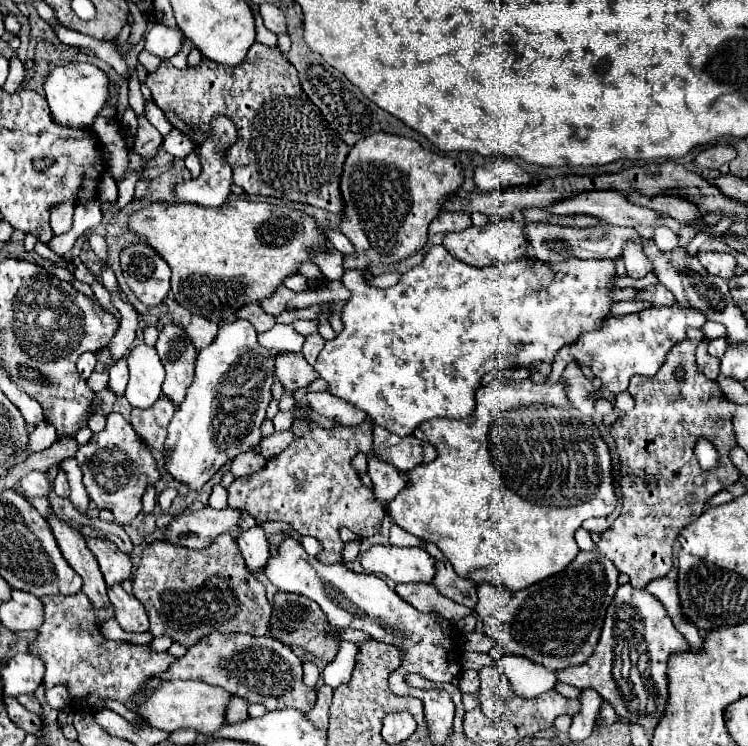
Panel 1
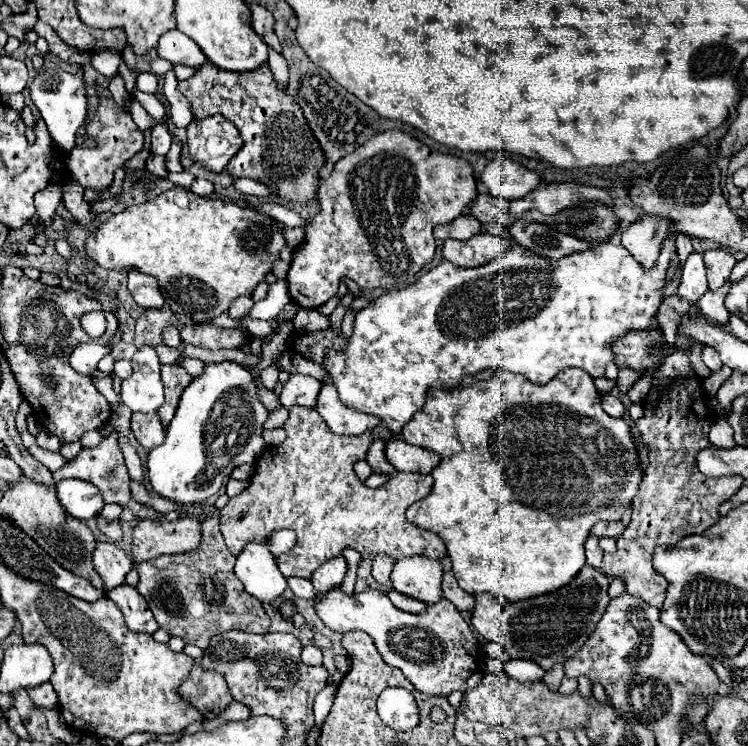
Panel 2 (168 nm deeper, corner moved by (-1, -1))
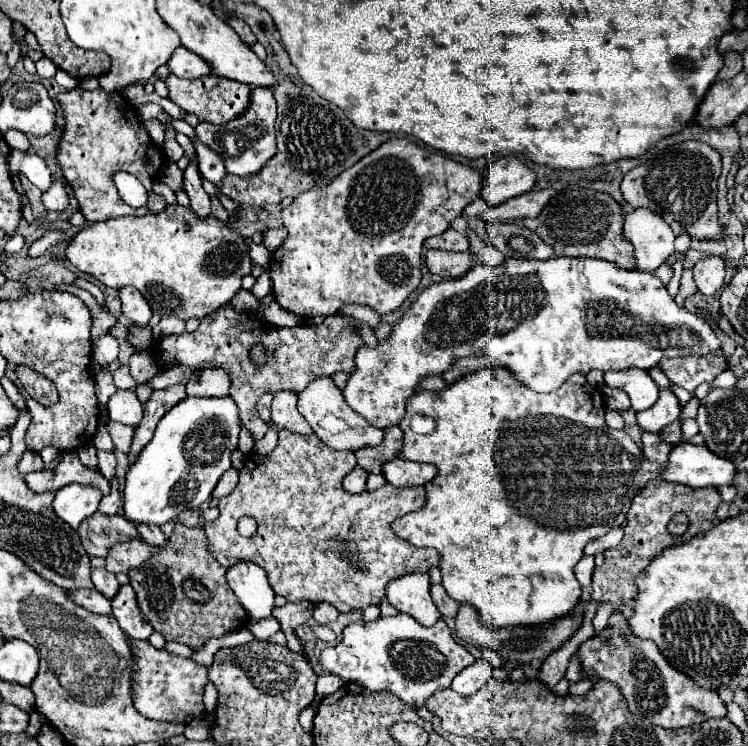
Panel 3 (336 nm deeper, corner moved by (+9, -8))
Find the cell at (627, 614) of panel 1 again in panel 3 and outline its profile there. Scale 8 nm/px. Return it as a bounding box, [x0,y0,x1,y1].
[578,612,726,728]

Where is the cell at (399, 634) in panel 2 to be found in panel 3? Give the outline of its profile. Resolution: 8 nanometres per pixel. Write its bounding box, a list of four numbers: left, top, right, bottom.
[320,614,474,706]

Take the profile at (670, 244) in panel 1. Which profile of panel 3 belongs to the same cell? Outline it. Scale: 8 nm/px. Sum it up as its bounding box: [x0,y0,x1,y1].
[344,258,720,428]

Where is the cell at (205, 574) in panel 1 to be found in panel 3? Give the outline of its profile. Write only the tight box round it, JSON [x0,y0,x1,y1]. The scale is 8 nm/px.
[130,522,248,650]

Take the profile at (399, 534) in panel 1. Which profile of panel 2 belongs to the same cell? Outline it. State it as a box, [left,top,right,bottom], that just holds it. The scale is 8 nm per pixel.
[374,555,394,587]

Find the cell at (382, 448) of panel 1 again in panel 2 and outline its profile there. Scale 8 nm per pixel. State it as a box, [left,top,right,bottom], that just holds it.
[386,437,440,475]

